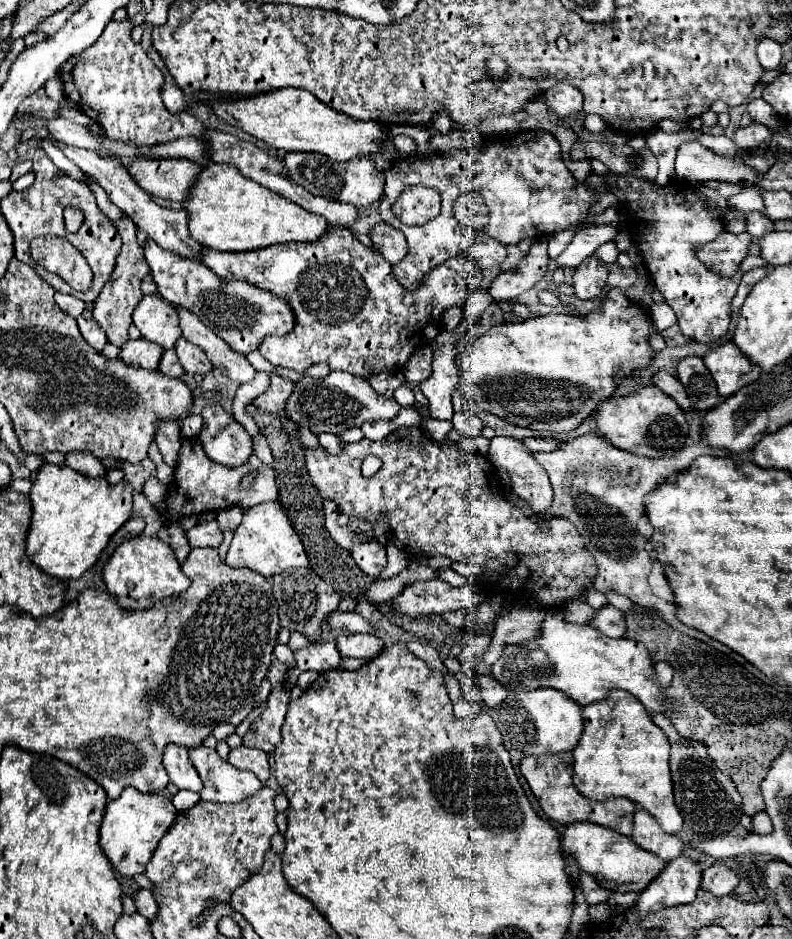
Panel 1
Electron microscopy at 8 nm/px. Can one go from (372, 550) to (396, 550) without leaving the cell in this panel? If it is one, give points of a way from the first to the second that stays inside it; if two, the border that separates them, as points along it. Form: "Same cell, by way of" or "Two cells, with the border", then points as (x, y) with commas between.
Two cells, with the border (381, 579), (382, 572), (384, 571), (384, 568), (386, 568), (386, 566), (388, 565), (387, 547)

